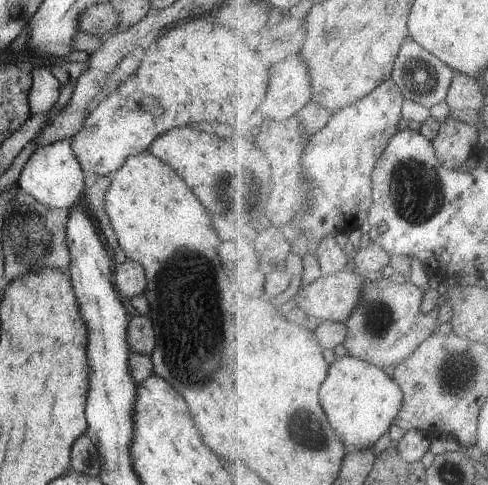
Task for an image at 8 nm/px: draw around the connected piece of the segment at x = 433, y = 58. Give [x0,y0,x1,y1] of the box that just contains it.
[393,36,456,108]

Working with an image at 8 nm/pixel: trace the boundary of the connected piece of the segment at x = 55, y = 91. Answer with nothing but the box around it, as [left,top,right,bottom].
[29,66,61,114]

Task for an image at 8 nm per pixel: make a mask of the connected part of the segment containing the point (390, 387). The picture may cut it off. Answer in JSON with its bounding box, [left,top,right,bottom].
[321,355,405,449]

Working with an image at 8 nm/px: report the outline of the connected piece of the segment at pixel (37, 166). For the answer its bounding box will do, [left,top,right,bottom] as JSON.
[16,140,84,209]

